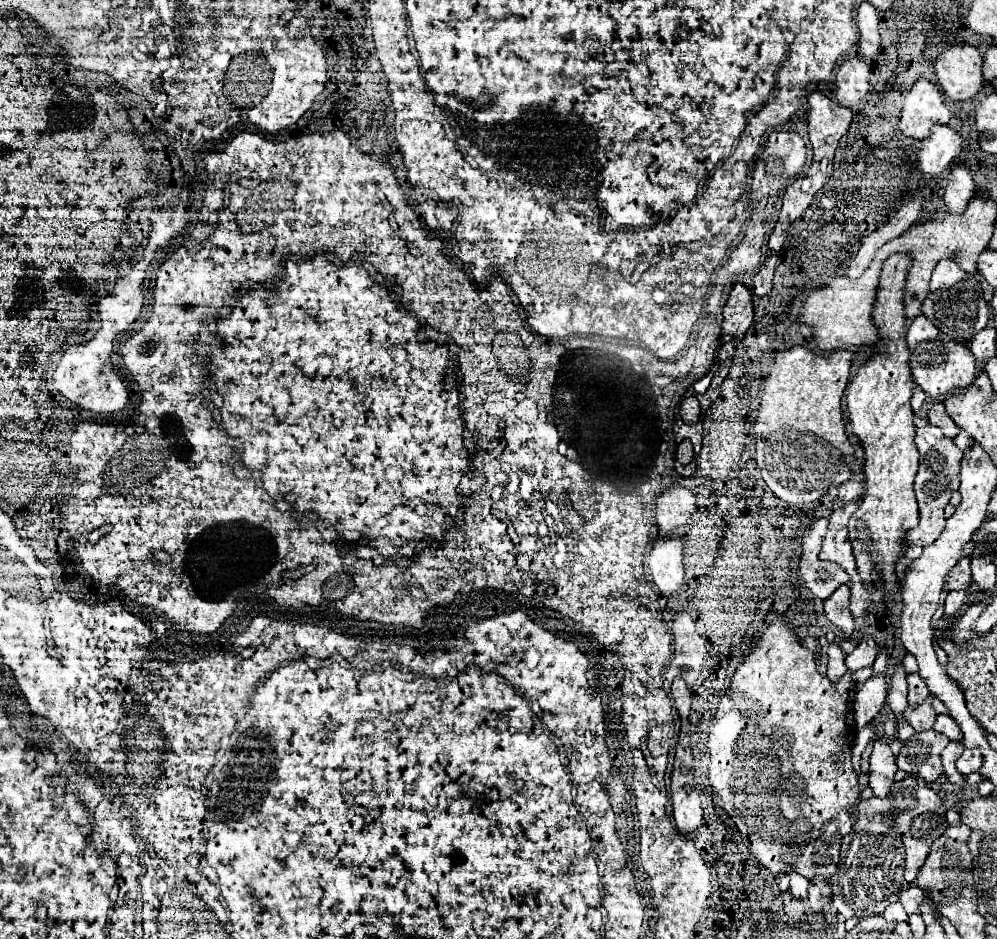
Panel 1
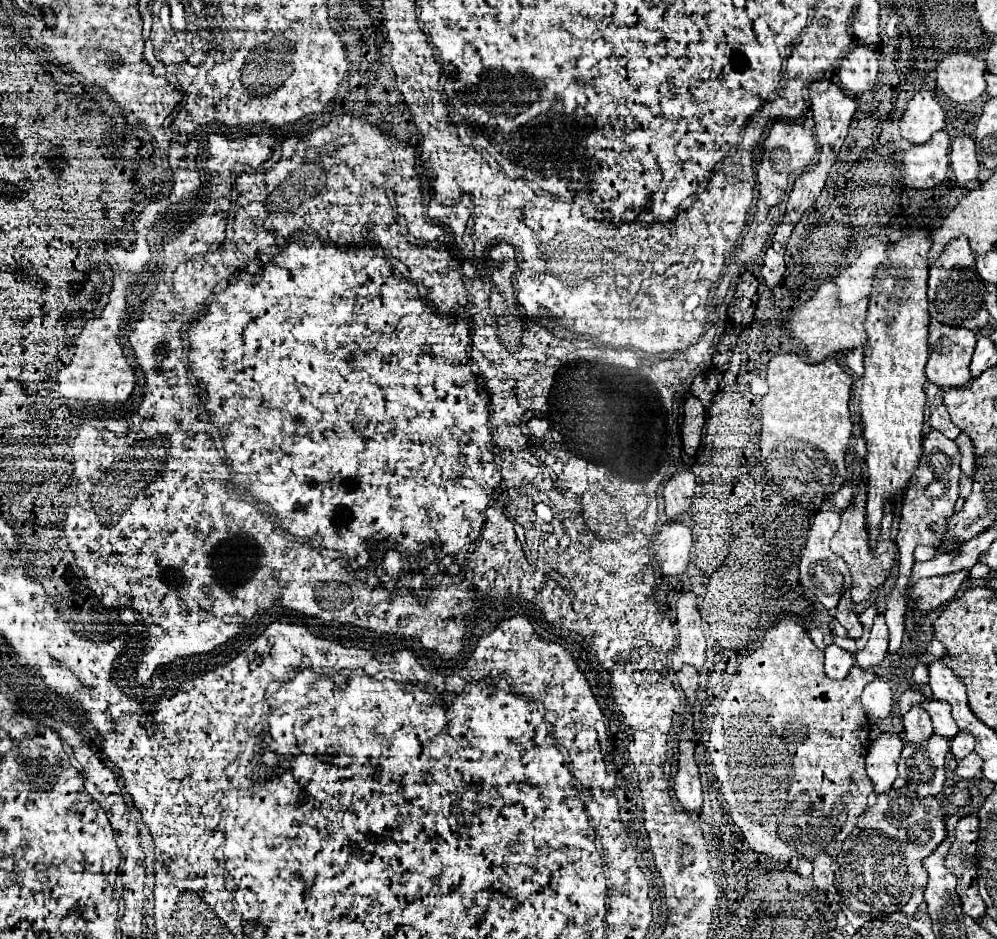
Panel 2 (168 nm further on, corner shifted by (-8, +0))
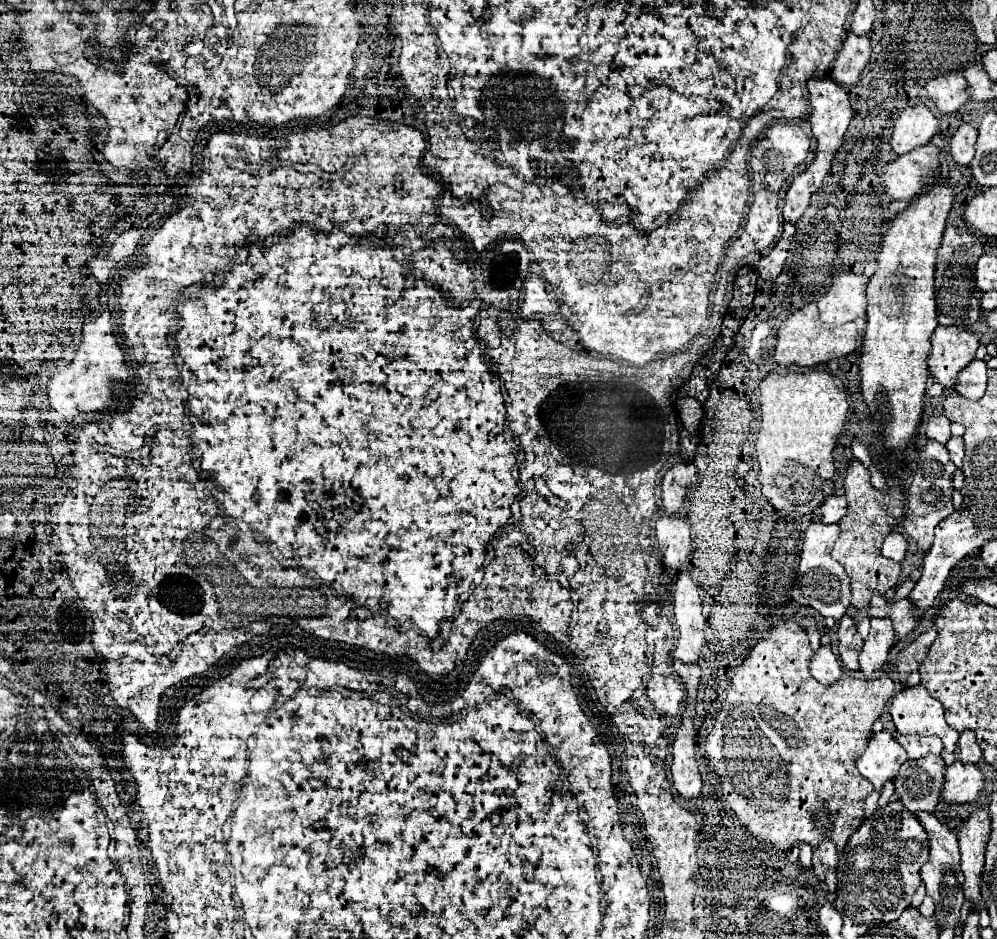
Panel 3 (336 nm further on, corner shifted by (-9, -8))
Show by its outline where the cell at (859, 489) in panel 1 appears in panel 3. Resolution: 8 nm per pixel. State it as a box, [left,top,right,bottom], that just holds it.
[820,496,846,524]

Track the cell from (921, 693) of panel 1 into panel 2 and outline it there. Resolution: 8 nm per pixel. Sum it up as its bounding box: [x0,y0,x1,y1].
[903,708,933,744]

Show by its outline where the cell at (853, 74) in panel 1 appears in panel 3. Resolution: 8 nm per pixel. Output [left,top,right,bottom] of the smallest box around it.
[832,34,870,88]

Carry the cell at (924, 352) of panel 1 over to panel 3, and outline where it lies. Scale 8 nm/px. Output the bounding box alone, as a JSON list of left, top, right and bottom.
[928,326,978,388]

